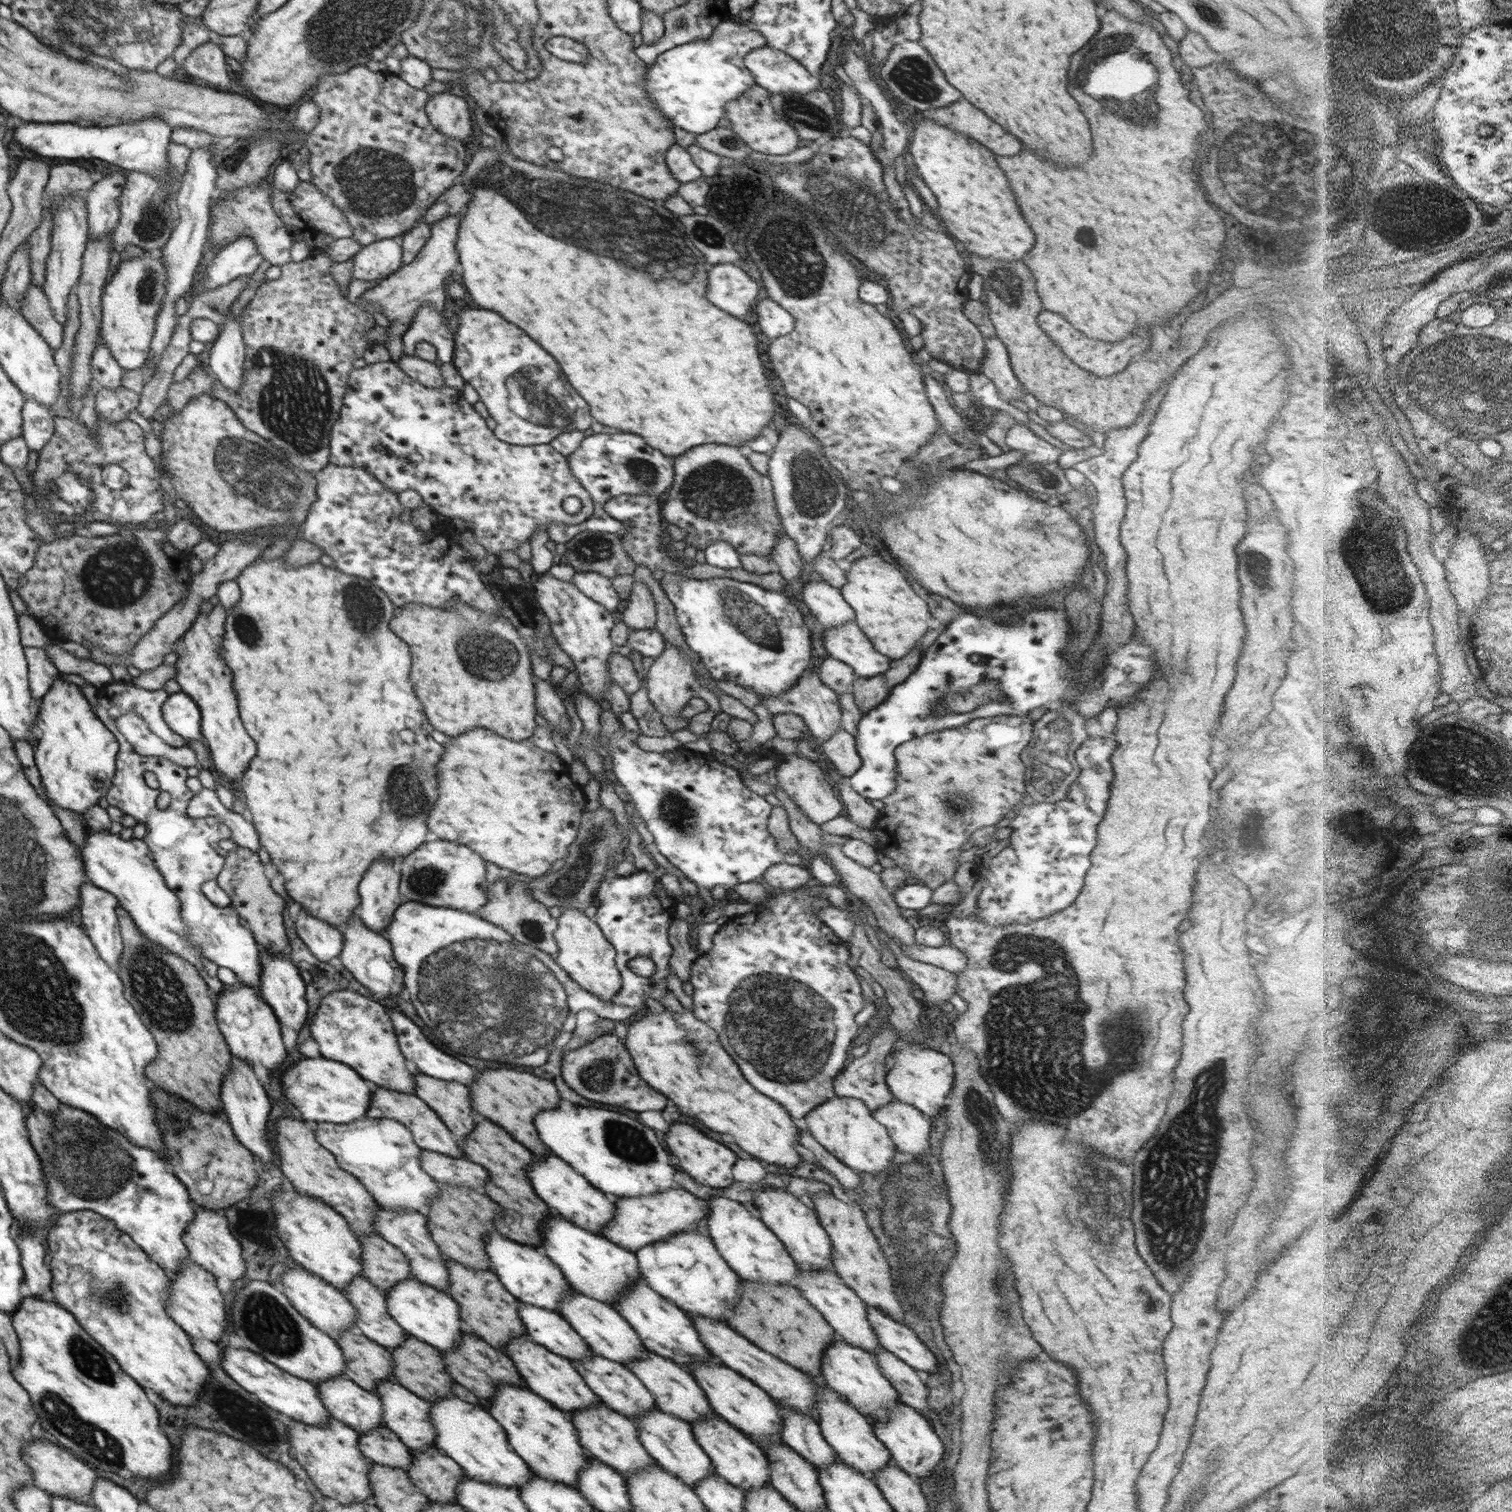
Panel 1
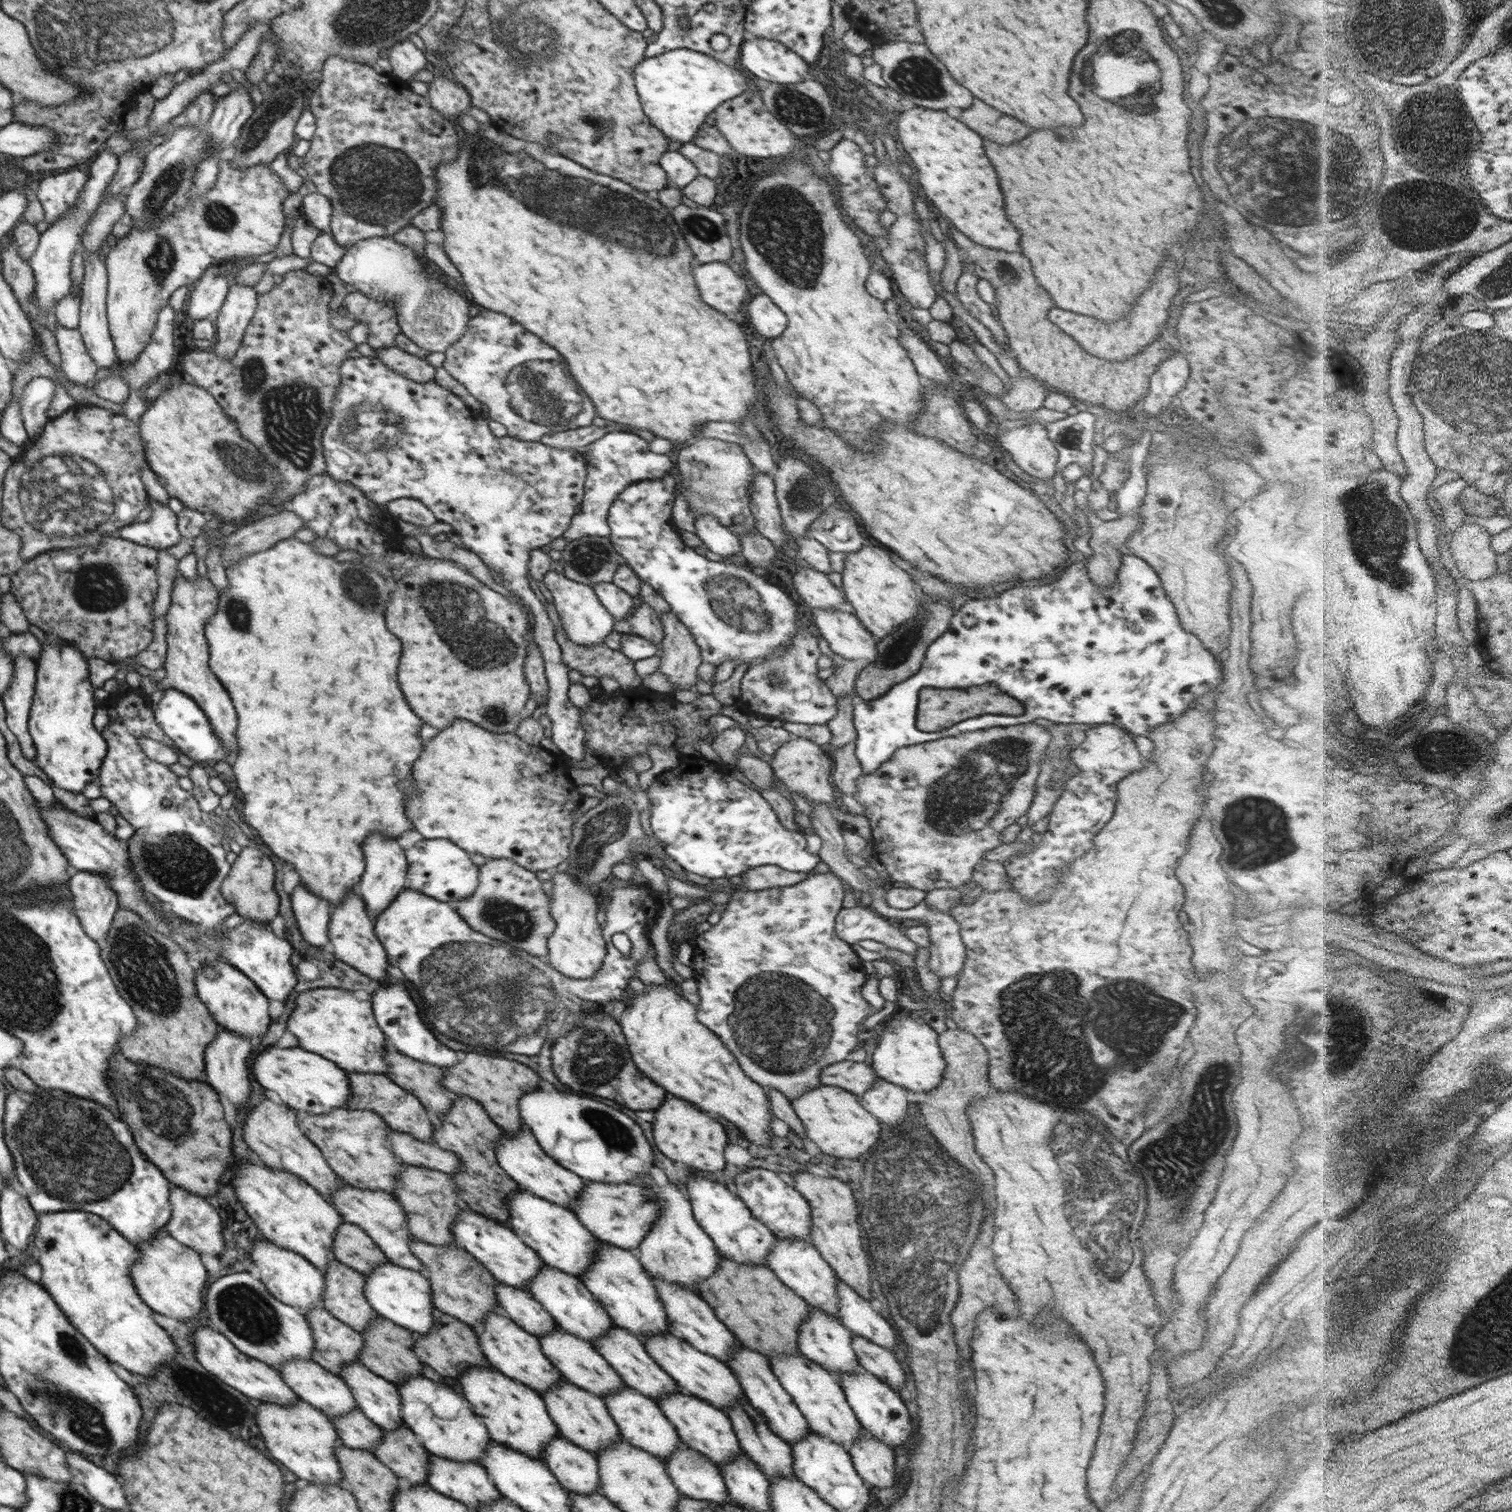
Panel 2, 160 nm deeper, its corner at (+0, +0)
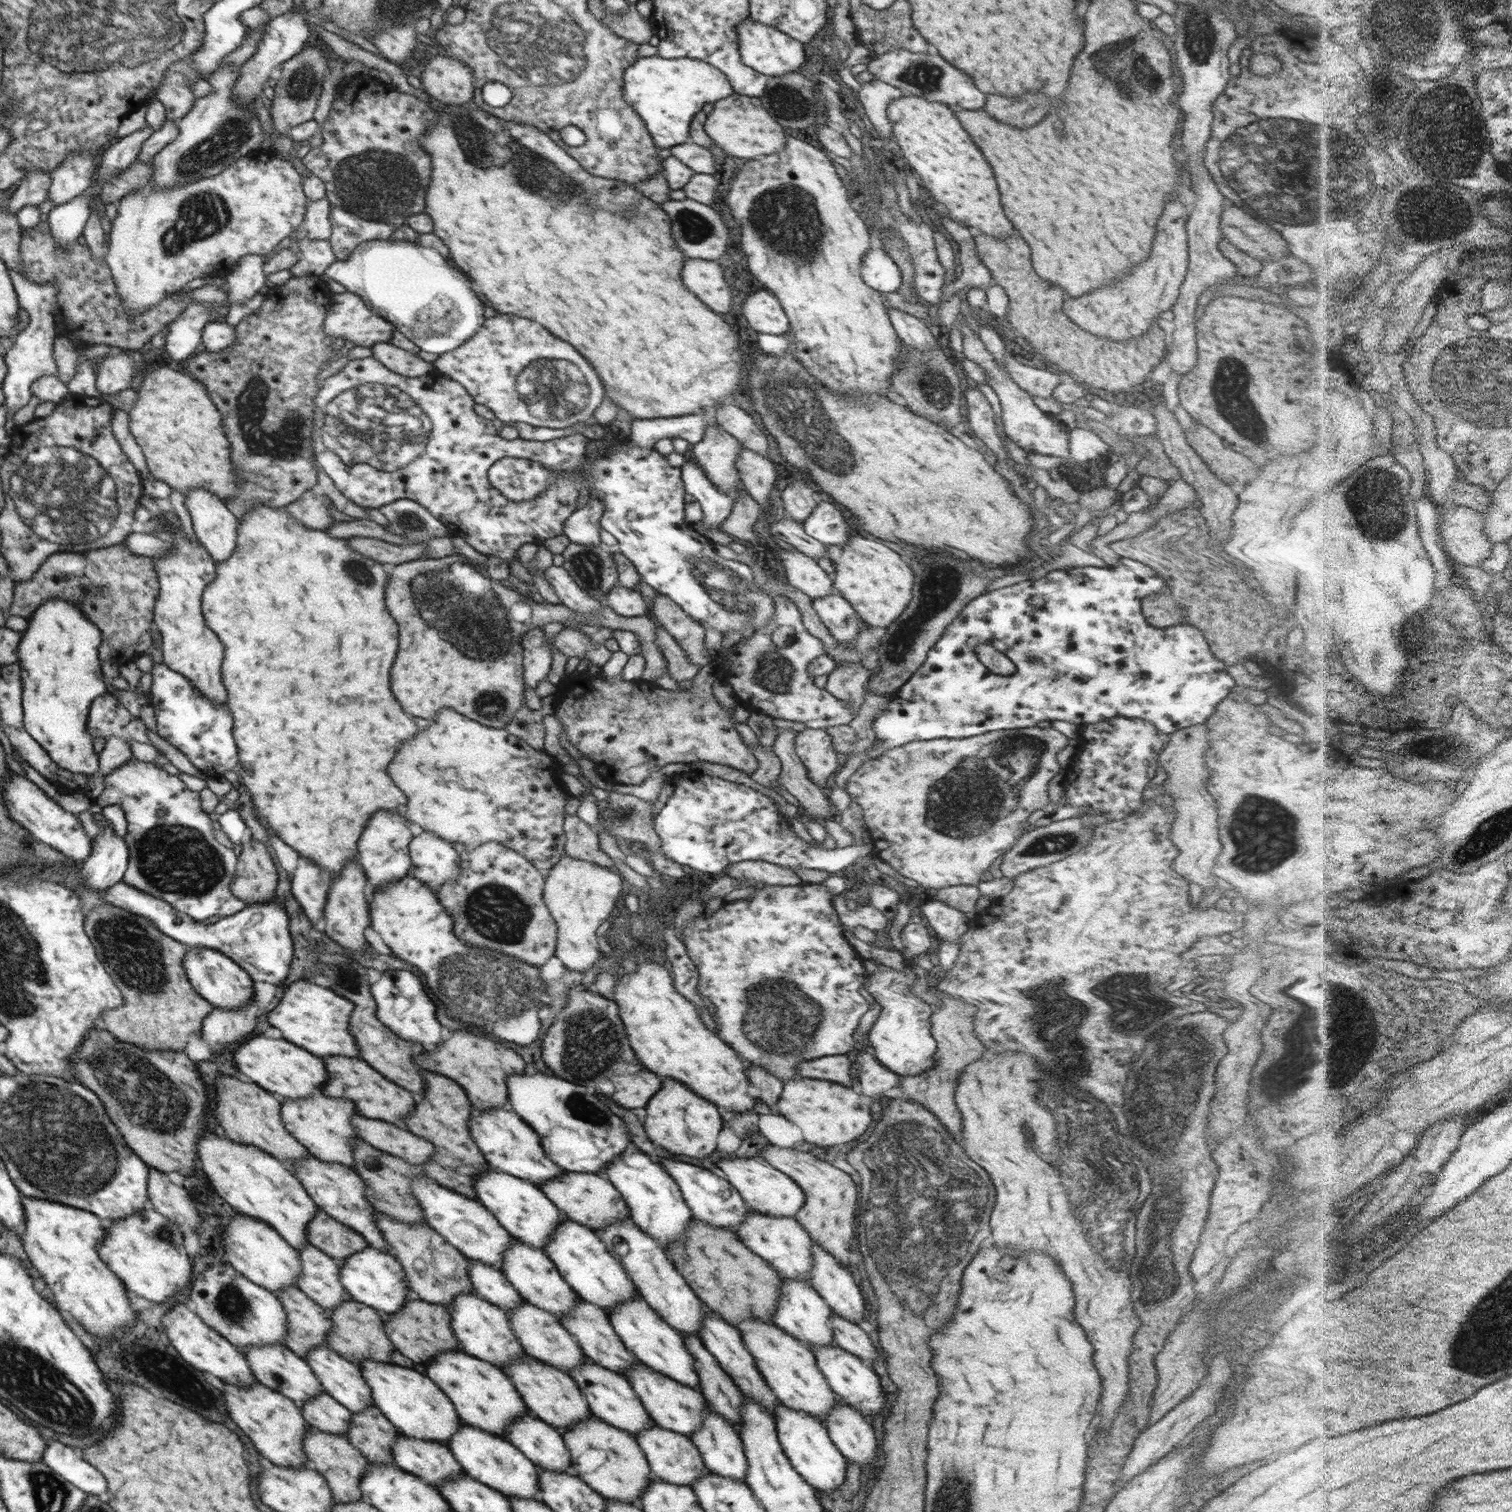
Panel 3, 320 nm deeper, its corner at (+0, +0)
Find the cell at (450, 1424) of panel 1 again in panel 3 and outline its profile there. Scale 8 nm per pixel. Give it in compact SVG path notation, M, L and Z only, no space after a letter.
M366 1359L358 1365L373 1394L373 1404L402 1434L415 1439L448 1444L449 1438L464 1425L445 1392L442 1392L422 1369L401 1367L374 1359Z

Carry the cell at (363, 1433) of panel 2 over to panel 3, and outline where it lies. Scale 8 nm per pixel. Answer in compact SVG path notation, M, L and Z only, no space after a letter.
M320 1393L302 1403L300 1407L309 1426L347 1438L352 1411L328 1393Z

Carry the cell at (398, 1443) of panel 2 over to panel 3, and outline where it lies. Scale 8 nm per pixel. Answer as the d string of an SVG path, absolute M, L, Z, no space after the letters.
M377 1407L352 1412L347 1438L370 1463L396 1465L391 1446L402 1432Z

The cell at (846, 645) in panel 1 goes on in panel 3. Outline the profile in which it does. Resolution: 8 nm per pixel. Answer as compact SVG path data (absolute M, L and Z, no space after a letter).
M832 592L828 596L815 598L813 601L814 610L820 617L822 624L833 634L838 643L851 643L858 634L858 625L856 621L859 619L854 607L838 592Z

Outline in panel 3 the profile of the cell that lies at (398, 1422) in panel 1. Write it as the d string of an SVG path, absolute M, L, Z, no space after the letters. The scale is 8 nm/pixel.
M327 1346L312 1348L303 1358L323 1390L352 1412L376 1407L359 1365L342 1358Z

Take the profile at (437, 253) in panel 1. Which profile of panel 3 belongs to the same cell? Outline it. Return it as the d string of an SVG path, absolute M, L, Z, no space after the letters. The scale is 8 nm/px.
M346 292L333 294L324 329L334 340L344 338L356 346L371 348L374 343L390 342L396 328L374 315L358 295Z

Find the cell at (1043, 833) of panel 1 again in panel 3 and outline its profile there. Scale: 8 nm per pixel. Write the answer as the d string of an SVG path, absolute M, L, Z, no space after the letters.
M1116 717L1083 726L1081 736L1086 740L1086 744L1084 744L1082 752L1078 756L1074 756L1073 762L1067 768L1063 789L1066 798L1070 797L1071 804L1076 808L1085 805L1092 810L1106 812L1106 815L1102 816L1080 814L1085 827L1097 828L1104 818L1108 818L1108 824L1116 823L1140 810L1144 788L1156 776L1156 769L1158 769L1156 764L1159 753L1163 750L1158 729L1154 728L1154 724L1148 724L1146 719Z

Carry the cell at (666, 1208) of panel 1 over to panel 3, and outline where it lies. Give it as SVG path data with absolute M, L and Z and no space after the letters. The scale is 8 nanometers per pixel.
M564 1171L557 1177L540 1183L538 1187L567 1219L582 1224L595 1233L600 1233L610 1224L631 1218L630 1209L618 1189L600 1173Z

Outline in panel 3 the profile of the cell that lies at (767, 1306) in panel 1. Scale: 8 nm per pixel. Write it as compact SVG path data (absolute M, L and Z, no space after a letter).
M692 1218L690 1227L686 1230L686 1236L682 1236L678 1246L668 1248L666 1254L704 1306L718 1313L728 1324L737 1328L737 1324L746 1319L758 1319L764 1323L774 1324L773 1316L779 1301L782 1278L768 1264L769 1262L750 1251L732 1232L720 1230L720 1227L708 1226Z

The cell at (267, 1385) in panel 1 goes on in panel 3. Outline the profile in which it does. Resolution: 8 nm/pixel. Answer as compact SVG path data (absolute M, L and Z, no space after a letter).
M176 1303L164 1313L161 1318L165 1335L170 1345L188 1362L198 1370L212 1373L222 1381L236 1386L249 1387L259 1383L253 1375L242 1350L234 1347L224 1336L208 1324L204 1324L191 1306Z

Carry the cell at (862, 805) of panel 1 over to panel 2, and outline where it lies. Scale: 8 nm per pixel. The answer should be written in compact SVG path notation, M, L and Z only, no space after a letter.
M856 741L846 744L844 748L834 750L832 756L836 761L834 766L834 774L831 778L834 780L834 787L838 795L847 795L856 798L855 780L863 774L862 767L856 758Z

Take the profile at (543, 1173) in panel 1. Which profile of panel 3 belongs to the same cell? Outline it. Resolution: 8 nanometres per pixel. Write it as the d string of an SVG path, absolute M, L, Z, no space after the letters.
M508 1106L496 1107L489 1111L480 1111L473 1107L469 1129L473 1141L492 1169L530 1181L536 1186L564 1172L553 1160L549 1159L542 1148L538 1133Z

